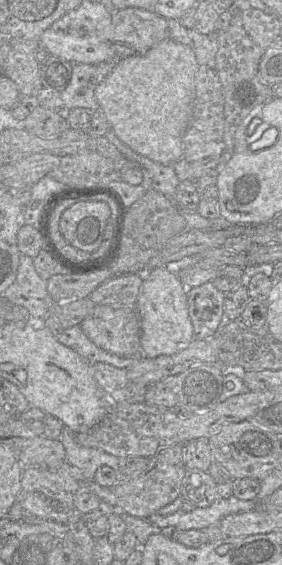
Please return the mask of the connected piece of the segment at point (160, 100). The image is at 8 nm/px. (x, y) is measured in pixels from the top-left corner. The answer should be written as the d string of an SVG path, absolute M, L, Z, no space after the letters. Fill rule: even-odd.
M169 37L143 55L122 58L97 86L96 98L111 128L132 150L173 165L184 157L183 136L194 109L198 68L193 50Z

